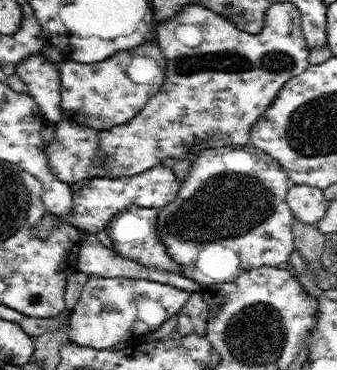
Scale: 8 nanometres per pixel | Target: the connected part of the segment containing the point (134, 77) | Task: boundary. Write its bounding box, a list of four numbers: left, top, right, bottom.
[55,39,166,131]

